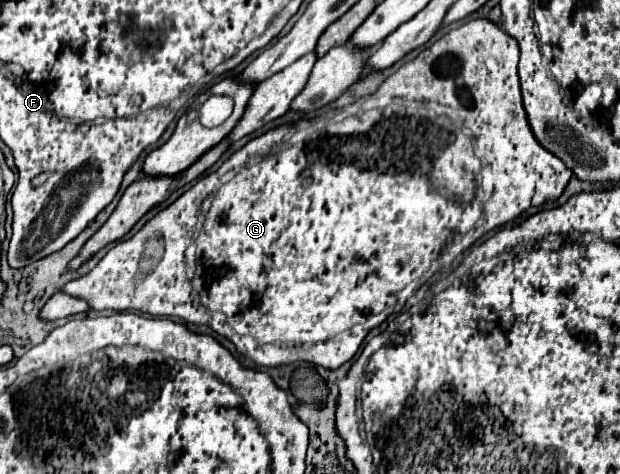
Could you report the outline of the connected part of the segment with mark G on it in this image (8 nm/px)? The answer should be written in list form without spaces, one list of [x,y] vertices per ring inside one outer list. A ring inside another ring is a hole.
[[[473,19],[473,21],[469,21],[469,23],[465,23],[465,25],[461,25],[461,27],[459,27],[459,29],[453,29],[453,31],[449,31],[449,33],[447,33],[447,35],[443,35],[443,37],[441,37],[441,39],[439,39],[439,41],[435,41],[435,43],[433,43],[433,45],[431,45],[431,47],[427,47],[427,49],[425,49],[425,51],[421,51],[421,53],[419,53],[419,55],[417,55],[417,57],[415,57],[415,59],[413,59],[413,61],[409,61],[409,63],[405,63],[405,65],[403,65],[403,67],[401,67],[401,69],[399,69],[399,71],[397,71],[397,73],[395,73],[395,75],[391,75],[391,77],[389,77],[389,79],[387,79],[387,81],[385,81],[385,85],[383,85],[383,87],[381,87],[381,89],[379,89],[379,91],[377,91],[377,95],[373,95],[373,97],[367,97],[367,99],[361,99],[361,103],[363,103],[363,105],[361,105],[361,113],[359,113],[359,111],[355,111],[355,113],[353,113],[353,111],[337,111],[337,113],[333,113],[333,115],[323,115],[323,117],[319,117],[319,119],[313,119],[313,121],[301,121],[301,123],[299,123],[299,125],[297,125],[297,127],[277,127],[277,128],[274,128],[274,129],[272,129],[272,130],[270,130],[270,131],[268,131],[268,132],[266,132],[266,133],[265,133],[265,134],[263,134],[263,135],[261,135],[261,136],[259,136],[259,137],[257,137],[257,138],[254,138],[254,139],[252,139],[252,140],[251,140],[251,141],[249,141],[249,142],[248,142],[248,143],[247,143],[247,144],[246,144],[246,145],[245,145],[245,146],[243,146],[243,147],[242,147],[242,148],[241,148],[241,149],[239,149],[239,150],[238,150],[238,151],[236,151],[236,152],[235,152],[235,153],[233,153],[233,154],[232,154],[232,155],[231,155],[231,156],[230,156],[230,157],[229,157],[229,158],[228,158],[228,159],[227,159],[227,160],[226,160],[226,161],[225,161],[225,162],[224,162],[224,163],[223,163],[223,164],[222,164],[222,165],[221,165],[221,167],[220,167],[220,168],[219,168],[219,169],[218,169],[218,170],[217,170],[217,171],[215,171],[215,172],[213,172],[213,173],[211,173],[211,174],[208,174],[208,175],[207,175],[207,176],[205,176],[205,177],[202,177],[202,178],[200,178],[200,179],[199,179],[199,180],[198,180],[198,181],[197,181],[197,182],[196,182],[196,184],[195,184],[195,185],[194,185],[194,186],[192,186],[192,187],[191,187],[191,189],[189,189],[189,191],[185,191],[185,193],[183,193],[183,195],[181,195],[181,197],[179,197],[179,199],[177,199],[177,201],[175,201],[175,203],[171,203],[171,205],[169,205],[169,207],[167,207],[167,209],[165,209],[165,211],[161,211],[161,213],[159,213],[159,215],[155,215],[155,217],[153,217],[153,219],[151,219],[151,221],[149,221],[149,223],[145,223],[145,227],[143,227],[143,229],[141,229],[141,231],[139,231],[139,233],[135,233],[135,235],[133,235],[133,237],[131,237],[131,239],[129,239],[129,241],[123,241],[123,243],[117,243],[117,245],[115,245],[115,247],[113,247],[113,249],[109,249],[109,251],[107,251],[107,255],[105,255],[105,257],[103,257],[103,259],[101,259],[101,261],[99,261],[99,265],[97,265],[97,267],[95,267],[95,269],[93,269],[93,271],[91,271],[91,273],[89,273],[89,275],[85,275],[85,277],[81,277],[81,279],[75,279],[75,281],[69,281],[69,283],[67,283],[67,285],[65,285],[65,287],[63,287],[63,291],[65,291],[65,293],[67,293],[67,295],[73,295],[73,297],[81,297],[81,299],[85,299],[85,301],[87,301],[87,303],[89,303],[89,305],[91,305],[91,309],[97,309],[97,311],[101,311],[101,309],[113,309],[113,311],[127,311],[127,309],[135,309],[135,311],[141,311],[141,313],[147,313],[147,315],[153,315],[153,317],[181,317],[181,319],[185,319],[185,321],[189,321],[189,323],[201,323],[201,325],[209,325],[209,327],[211,327],[211,329],[212,329],[212,330],[213,330],[213,332],[215,332],[215,333],[217,333],[217,334],[218,334],[218,335],[221,335],[221,336],[224,336],[224,337],[227,337],[227,339],[229,339],[229,340],[230,340],[230,341],[231,341],[231,342],[233,342],[233,343],[234,343],[234,345],[235,345],[235,347],[237,347],[237,349],[239,349],[239,353],[241,353],[241,355],[245,355],[245,357],[249,357],[249,359],[253,359],[253,361],[255,361],[255,363],[257,363],[257,365],[265,365],[265,367],[277,367],[277,365],[285,365],[285,363],[295,363],[295,361],[307,361],[307,363],[315,363],[315,365],[321,365],[321,367],[327,367],[327,369],[337,369],[337,367],[341,367],[341,365],[343,365],[343,363],[347,363],[347,361],[351,361],[351,357],[353,357],[353,355],[355,355],[355,353],[357,353],[357,349],[359,349],[359,345],[361,345],[361,341],[363,341],[363,339],[365,339],[365,335],[368,335],[368,333],[369,333],[369,332],[370,332],[370,331],[371,331],[371,329],[374,329],[374,328],[377,328],[377,327],[379,327],[379,326],[380,326],[380,324],[381,324],[381,323],[383,323],[383,322],[384,322],[384,321],[385,321],[385,320],[386,320],[386,319],[387,319],[387,318],[388,318],[388,317],[389,317],[389,316],[390,316],[390,315],[391,315],[391,314],[393,314],[393,313],[391,313],[391,311],[395,311],[395,309],[393,309],[393,307],[391,307],[391,305],[393,305],[393,303],[395,303],[395,299],[397,299],[397,293],[399,293],[399,291],[401,291],[401,289],[403,289],[403,287],[405,287],[405,285],[407,285],[407,283],[411,283],[411,281],[413,281],[413,279],[419,279],[419,281],[421,281],[421,283],[419,283],[419,287],[420,287],[420,286],[421,286],[421,285],[422,285],[422,284],[423,284],[423,283],[425,283],[425,282],[426,282],[426,281],[428,281],[428,280],[429,280],[429,277],[431,277],[431,275],[435,275],[435,274],[438,274],[438,273],[440,273],[440,272],[441,272],[441,271],[442,271],[442,269],[444,269],[444,268],[448,268],[448,267],[449,267],[449,263],[451,263],[451,261],[454,261],[454,260],[456,260],[456,258],[457,258],[457,257],[459,257],[459,255],[461,255],[461,254],[463,254],[463,253],[464,253],[464,252],[465,252],[465,251],[466,251],[466,250],[467,250],[467,249],[469,249],[469,247],[471,247],[471,245],[473,245],[473,243],[475,243],[475,241],[477,241],[477,239],[479,239],[479,237],[481,237],[481,235],[483,235],[483,233],[487,233],[487,231],[491,231],[491,229],[495,229],[495,227],[499,227],[499,225],[503,225],[503,223],[507,223],[507,221],[513,221],[513,219],[515,219],[515,217],[517,217],[517,215],[521,215],[521,213],[523,213],[523,211],[525,211],[525,209],[529,209],[529,207],[537,207],[537,205],[541,205],[541,203],[545,203],[545,201],[553,201],[553,199],[557,199],[557,197],[559,197],[559,195],[561,195],[561,193],[563,193],[563,189],[565,189],[565,185],[567,185],[567,181],[569,181],[569,179],[571,179],[571,177],[573,177],[573,173],[571,173],[571,171],[569,171],[569,169],[567,169],[567,167],[565,167],[565,165],[563,165],[563,163],[561,163],[561,161],[559,161],[559,159],[557,159],[557,157],[555,157],[555,155],[551,155],[551,153],[549,153],[549,151],[547,151],[547,149],[543,149],[543,147],[541,147],[541,145],[539,145],[539,143],[537,143],[537,141],[535,141],[535,137],[533,137],[533,135],[531,135],[531,129],[529,129],[529,127],[527,127],[527,117],[525,117],[525,111],[523,111],[523,103],[521,103],[521,89],[519,89],[519,77],[517,77],[517,61],[519,61],[519,47],[517,47],[517,43],[515,43],[515,41],[513,41],[513,39],[511,39],[511,37],[509,37],[509,35],[507,35],[507,33],[505,33],[505,31],[503,31],[503,29],[501,29],[501,27],[497,27],[497,25],[495,25],[495,23],[491,23],[491,21],[487,21],[487,19]],[[381,110],[383,110],[383,111],[385,111],[385,110],[386,110],[386,111],[387,111],[387,110],[388,110],[388,111],[391,111],[391,112],[392,112],[392,115],[391,115],[391,119],[389,119],[389,121],[385,121],[385,123],[381,123],[381,127],[375,127],[375,125],[373,125],[373,121],[371,121],[371,119],[377,119],[377,113],[379,113],[379,111],[381,111]],[[299,129],[301,129],[301,131],[303,131],[303,133],[301,133],[301,137],[297,137],[297,139],[291,139],[291,141],[287,141],[287,139],[289,139],[289,137],[291,137],[291,135],[293,135],[293,133],[295,133],[295,131],[299,131]],[[275,143],[283,143],[283,147],[281,147],[281,151],[279,151],[279,153],[277,153],[277,155],[275,155],[275,157],[265,157],[265,159],[263,159],[263,161],[261,161],[261,163],[259,163],[259,165],[255,165],[255,167],[251,167],[251,169],[247,169],[247,167],[245,167],[245,166],[246,166],[246,165],[247,165],[247,164],[248,164],[248,163],[249,163],[249,161],[250,161],[250,156],[253,156],[253,155],[254,155],[254,156],[257,156],[257,155],[258,155],[258,156],[259,156],[259,157],[263,157],[263,156],[265,156],[265,155],[267,155],[267,154],[275,154],[275,153],[276,153],[276,152],[277,152],[277,151],[275,151]],[[229,171],[234,171],[234,173],[235,173],[235,174],[236,174],[236,173],[238,173],[238,172],[239,172],[239,175],[233,175],[233,177],[231,177],[231,181],[229,181],[229,183],[225,183],[225,185],[221,185],[221,184],[222,184],[222,179],[221,179],[221,178],[222,178],[222,177],[223,177],[223,175],[225,175],[225,173],[227,173],[227,172],[229,172]],[[483,190],[489,190],[489,194],[490,194],[490,196],[489,196],[489,199],[488,199],[488,200],[487,200],[487,203],[485,203],[485,207],[483,207],[483,217],[481,217],[481,201],[479,201],[479,199],[481,199],[481,195],[483,195]],[[217,191],[219,191],[219,195],[217,195],[217,199],[215,199],[215,201],[213,201],[213,207],[211,207],[211,209],[209,209],[209,211],[207,211],[207,221],[205,221],[205,225],[203,225],[203,231],[201,231],[201,235],[199,235],[199,239],[197,239],[197,253],[199,253],[199,259],[197,259],[197,261],[199,261],[199,265],[197,265],[197,267],[201,267],[201,269],[197,269],[197,271],[195,271],[195,277],[193,277],[193,287],[191,287],[191,279],[189,279],[189,277],[187,277],[187,267],[185,267],[185,249],[187,249],[187,247],[189,247],[189,243],[191,243],[191,235],[193,235],[193,231],[195,231],[195,223],[197,223],[197,217],[199,217],[199,213],[201,213],[201,211],[203,211],[203,209],[207,209],[207,207],[209,207],[209,203],[211,203],[211,197],[213,197],[213,195],[215,195],[215,193],[217,193]],[[479,217],[481,217],[481,219],[483,219],[483,223],[481,223],[481,225],[479,225],[479,227],[477,227],[477,229],[473,229],[473,227],[475,227],[475,223],[477,223],[477,221],[479,221]],[[469,229],[473,229],[473,231],[471,231],[471,235],[469,235],[469,237],[465,237],[465,239],[461,239],[461,241],[459,241],[459,242],[457,242],[457,241],[455,241],[455,240],[454,240],[454,241],[452,241],[452,242],[450,242],[450,243],[448,243],[448,244],[447,244],[447,241],[449,241],[449,239],[455,239],[455,237],[461,237],[461,235],[463,235],[463,233],[467,233],[467,231],[469,231]],[[195,289],[197,289],[197,291],[199,291],[199,293],[201,293],[201,299],[203,299],[203,303],[195,303]]]

